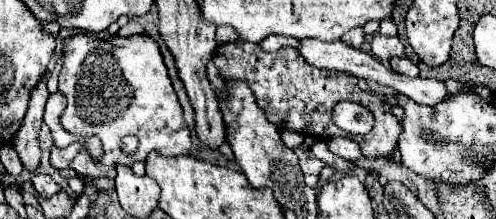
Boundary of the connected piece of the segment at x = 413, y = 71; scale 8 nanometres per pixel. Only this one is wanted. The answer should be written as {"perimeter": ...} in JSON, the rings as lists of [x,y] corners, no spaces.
{"perimeter":[[[392,57],[390,67],[392,67],[392,71],[396,71],[400,75],[408,75],[408,77],[418,75],[418,67],[408,57]]]}

